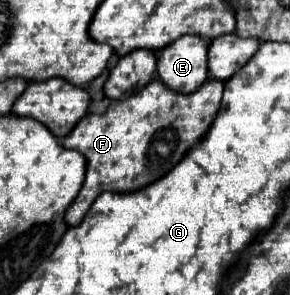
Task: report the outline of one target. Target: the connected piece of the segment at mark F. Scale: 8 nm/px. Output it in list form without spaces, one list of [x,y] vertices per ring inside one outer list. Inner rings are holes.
[[[153,79],[141,91],[121,101],[113,101],[101,115],[85,115],[69,137],[63,139],[65,149],[79,151],[87,161],[85,183],[65,213],[69,227],[79,225],[93,201],[103,193],[133,193],[139,191],[163,175],[167,175],[189,149],[193,149],[209,131],[223,95],[221,81],[205,81],[195,93],[181,95],[169,91],[159,79]],[[175,113],[185,113],[177,115]]]

